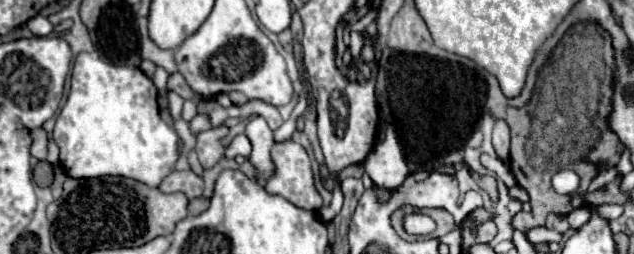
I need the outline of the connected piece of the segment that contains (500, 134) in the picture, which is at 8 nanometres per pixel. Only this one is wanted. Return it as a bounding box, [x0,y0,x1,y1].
[493,121,509,167]

